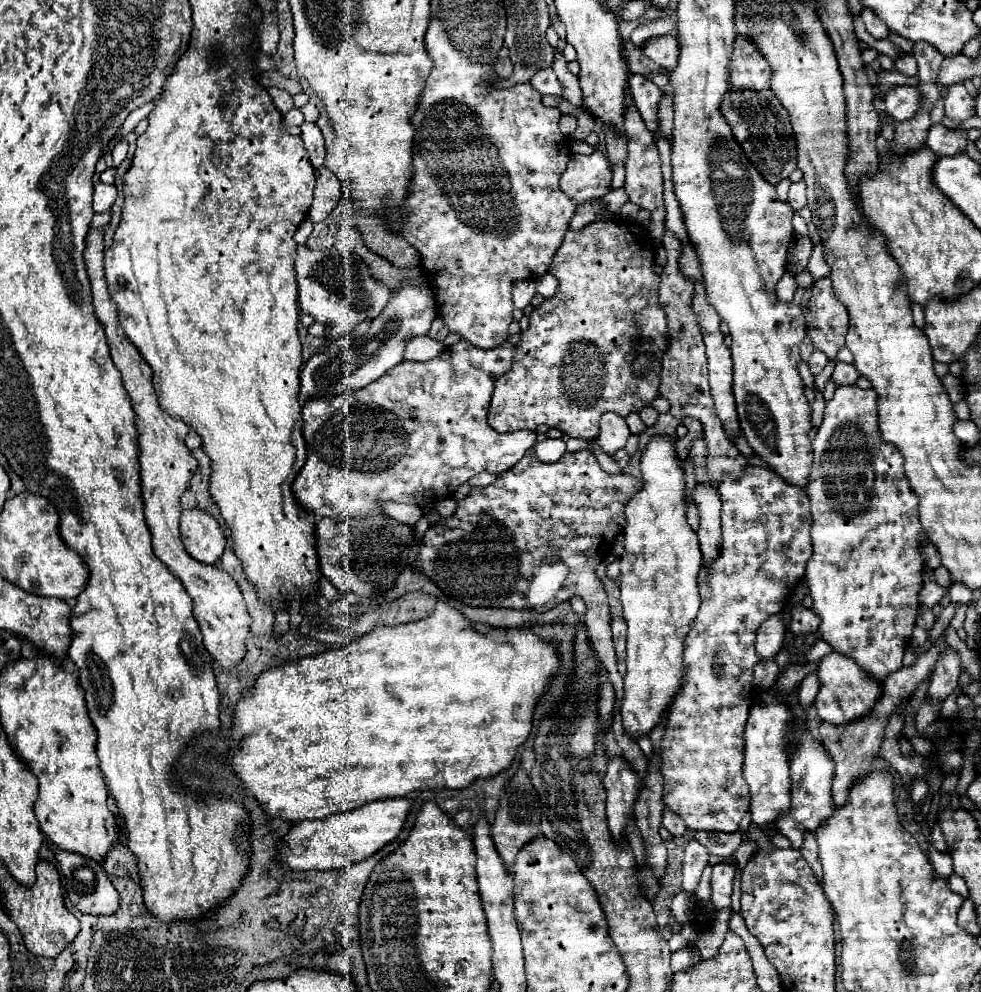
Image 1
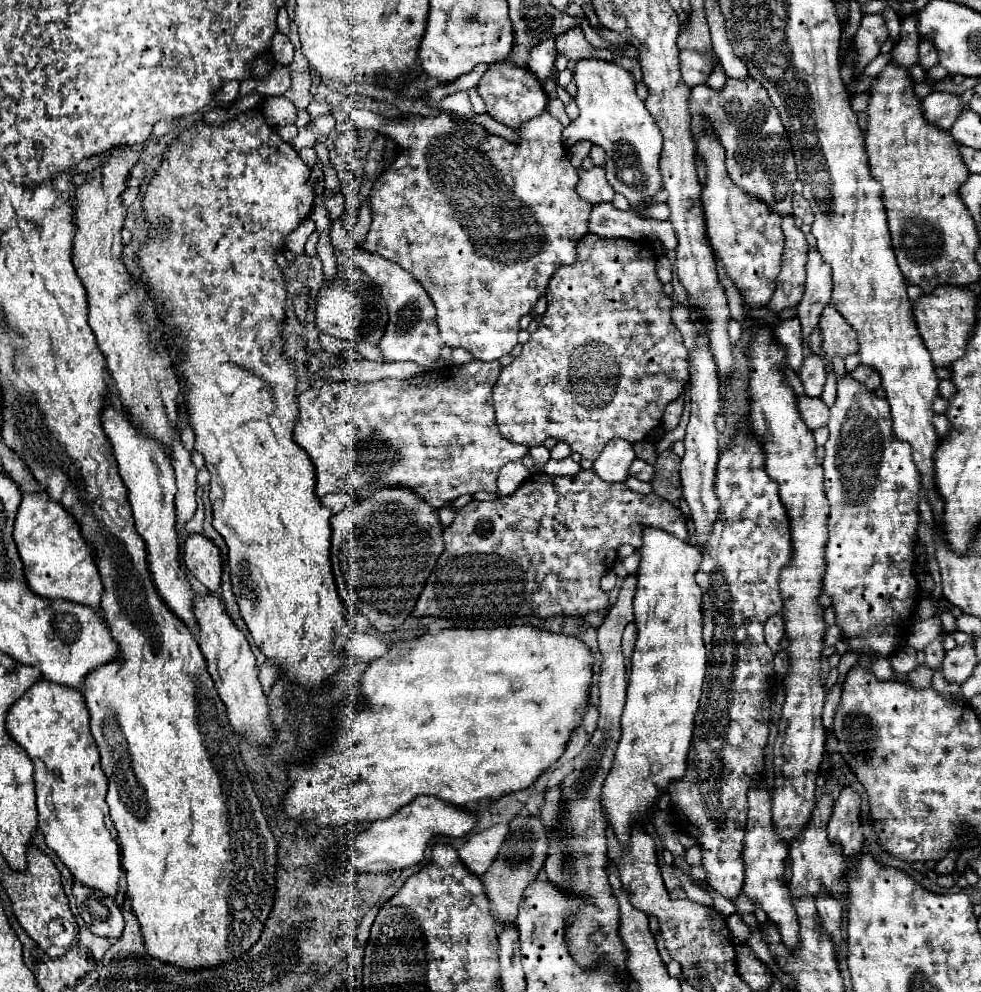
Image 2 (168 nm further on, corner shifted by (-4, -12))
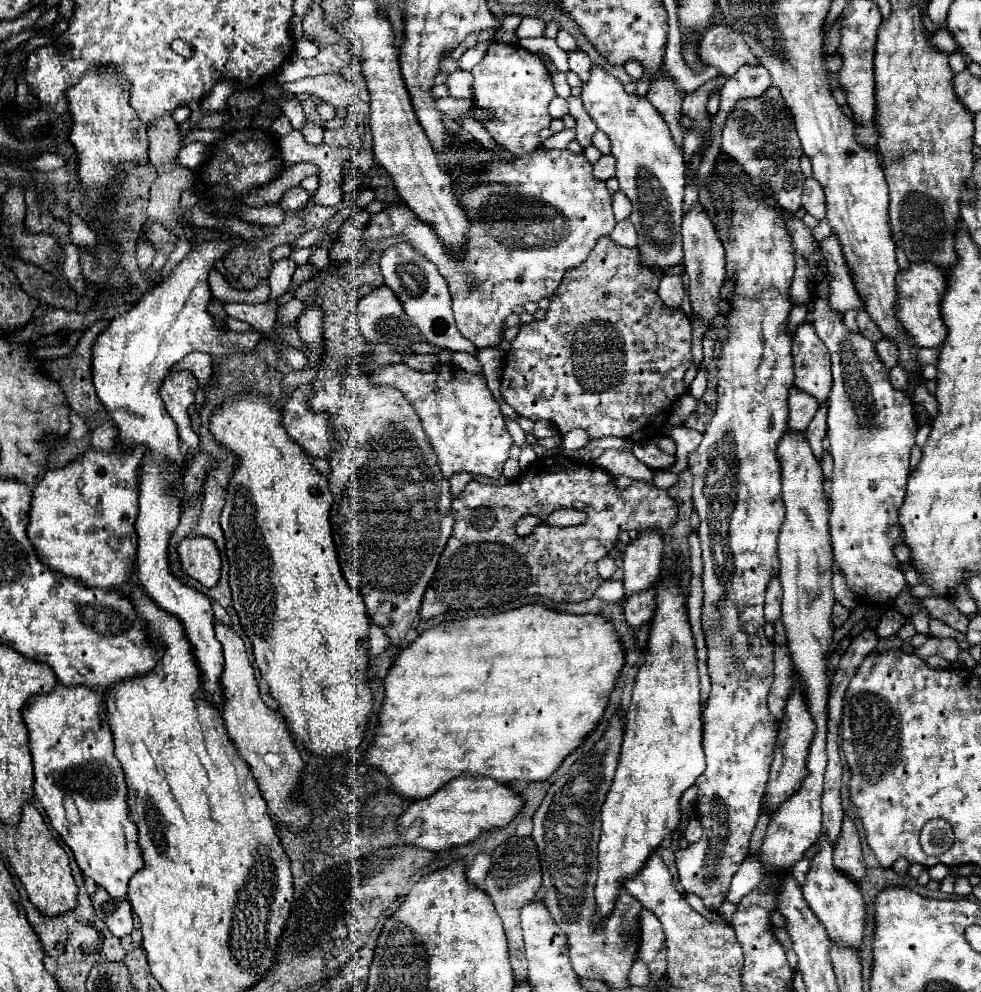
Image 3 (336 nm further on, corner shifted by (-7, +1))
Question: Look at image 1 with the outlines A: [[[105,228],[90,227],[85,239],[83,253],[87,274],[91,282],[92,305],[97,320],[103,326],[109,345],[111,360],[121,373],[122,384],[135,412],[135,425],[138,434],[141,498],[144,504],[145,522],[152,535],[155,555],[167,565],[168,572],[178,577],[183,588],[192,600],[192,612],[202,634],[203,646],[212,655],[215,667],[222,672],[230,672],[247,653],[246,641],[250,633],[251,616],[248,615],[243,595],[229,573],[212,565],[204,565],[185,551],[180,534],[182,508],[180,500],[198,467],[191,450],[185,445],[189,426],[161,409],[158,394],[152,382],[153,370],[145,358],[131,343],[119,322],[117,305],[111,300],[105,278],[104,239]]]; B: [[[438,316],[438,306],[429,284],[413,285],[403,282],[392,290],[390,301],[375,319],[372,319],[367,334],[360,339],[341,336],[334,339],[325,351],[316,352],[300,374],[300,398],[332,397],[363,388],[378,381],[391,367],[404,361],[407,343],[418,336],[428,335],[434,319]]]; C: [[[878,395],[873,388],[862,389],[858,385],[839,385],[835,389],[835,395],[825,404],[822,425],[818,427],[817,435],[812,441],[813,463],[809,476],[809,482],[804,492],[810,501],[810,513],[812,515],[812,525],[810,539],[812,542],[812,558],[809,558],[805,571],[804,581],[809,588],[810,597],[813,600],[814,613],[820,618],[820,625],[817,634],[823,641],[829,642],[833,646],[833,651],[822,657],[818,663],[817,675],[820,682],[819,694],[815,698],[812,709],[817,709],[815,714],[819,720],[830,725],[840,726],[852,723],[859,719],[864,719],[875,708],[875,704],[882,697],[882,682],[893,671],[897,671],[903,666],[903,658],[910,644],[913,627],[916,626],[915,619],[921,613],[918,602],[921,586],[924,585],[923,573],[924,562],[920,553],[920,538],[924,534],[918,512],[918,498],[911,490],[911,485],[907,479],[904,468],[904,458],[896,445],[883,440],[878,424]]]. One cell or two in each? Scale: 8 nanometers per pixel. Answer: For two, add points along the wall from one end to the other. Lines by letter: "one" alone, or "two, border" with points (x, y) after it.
A: one
B: one
C: two, border (834, 650), (847, 654), (867, 673), (882, 681)

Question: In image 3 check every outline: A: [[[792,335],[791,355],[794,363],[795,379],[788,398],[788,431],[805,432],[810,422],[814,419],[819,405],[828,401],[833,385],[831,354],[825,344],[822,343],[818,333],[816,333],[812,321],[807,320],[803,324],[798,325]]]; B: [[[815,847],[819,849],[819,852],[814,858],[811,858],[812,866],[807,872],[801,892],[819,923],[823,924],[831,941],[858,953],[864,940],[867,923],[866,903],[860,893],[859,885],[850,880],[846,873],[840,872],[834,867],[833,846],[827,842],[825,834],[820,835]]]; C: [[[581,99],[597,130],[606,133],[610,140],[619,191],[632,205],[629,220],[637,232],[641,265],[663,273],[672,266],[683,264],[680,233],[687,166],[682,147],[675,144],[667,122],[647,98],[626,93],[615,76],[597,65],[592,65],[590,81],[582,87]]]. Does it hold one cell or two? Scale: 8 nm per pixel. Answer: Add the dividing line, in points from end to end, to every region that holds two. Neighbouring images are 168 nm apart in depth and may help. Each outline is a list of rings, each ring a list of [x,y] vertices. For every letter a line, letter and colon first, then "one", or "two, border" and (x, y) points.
A: two, border (793, 387), (805, 391), (819, 404)
B: one
C: one

